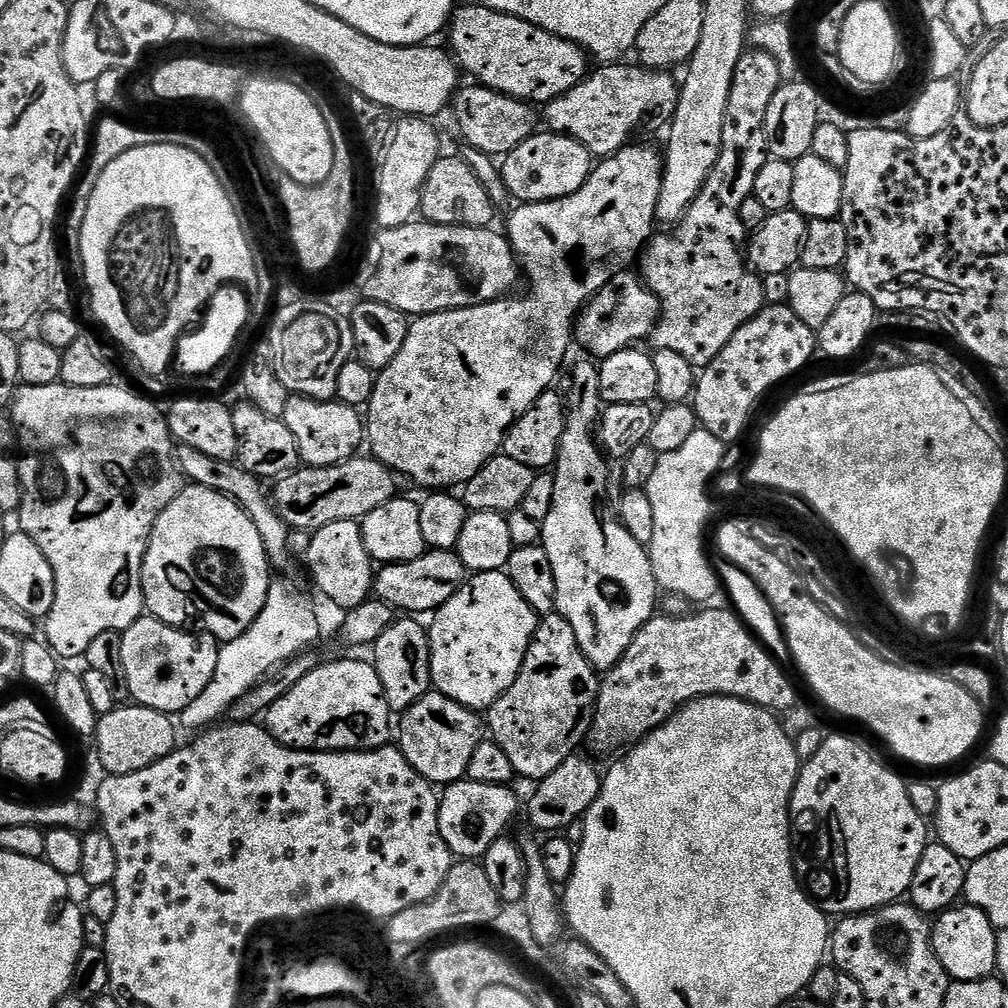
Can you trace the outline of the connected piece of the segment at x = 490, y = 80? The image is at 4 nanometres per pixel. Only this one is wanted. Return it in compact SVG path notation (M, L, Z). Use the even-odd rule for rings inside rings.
M482 2L457 7L452 13L451 21L446 29L446 37L452 43L451 55L457 65L465 73L473 76L477 85L492 88L516 100L523 100L533 106L549 104L554 98L574 90L578 82L582 82L590 71L590 57L584 49L566 38L558 38L530 22L505 12L488 8Z

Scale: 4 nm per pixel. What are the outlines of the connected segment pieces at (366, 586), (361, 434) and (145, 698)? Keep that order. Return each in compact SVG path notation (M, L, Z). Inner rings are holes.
M355 520L330 522L330 526L315 529L308 541L306 563L317 590L340 610L362 606L373 595L374 561L364 545L361 525Z
M289 395L282 419L298 442L301 461L310 468L346 462L361 451L366 440L366 424L361 413L336 400L307 400L304 396Z
M145 614L122 633L122 666L126 669L128 695L139 707L179 714L210 686L214 670L218 670L221 641L207 634L191 636L184 631L188 630Z

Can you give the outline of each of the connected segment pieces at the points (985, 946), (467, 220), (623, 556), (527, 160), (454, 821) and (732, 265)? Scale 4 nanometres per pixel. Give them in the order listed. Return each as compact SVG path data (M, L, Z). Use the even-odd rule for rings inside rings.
M953 906L935 917L932 928L932 945L936 957L942 962L949 981L974 982L989 979L997 971L998 930L982 914L982 910L971 906Z
M441 155L425 180L419 215L429 224L465 224L471 228L487 228L498 212L497 205L486 194L484 184L478 182L474 170L459 155Z
M585 361L577 364L570 392L566 394L562 442L552 470L555 478L553 505L541 523L540 543L549 555L554 571L557 613L574 627L579 649L586 655L592 668L605 672L621 660L638 630L655 615L660 589L656 585L647 547L626 530L607 501L609 465L595 436L604 403L598 366L593 361Z
M540 130L503 157L502 175L513 201L537 204L573 196L587 182L593 167L594 157L582 142L559 132Z
M465 778L447 785L439 793L438 830L442 834L442 842L446 842L453 857L479 861L486 850L490 850L491 844L509 831L508 827L515 822L516 815L522 812L522 800L516 797L514 789L506 784L490 786L486 782Z
M745 51L738 62L738 70L734 70L730 102L726 106L726 122L722 130L722 150L714 170L710 170L702 190L680 223L671 230L664 230L661 236L660 233L653 235L643 249L638 264L639 275L661 301L660 320L652 331L650 344L656 350L674 350L674 354L682 354L682 358L690 361L697 370L714 362L722 346L726 346L736 331L765 307L763 279L746 263L746 227L740 211L742 204L752 196L758 170L762 170L770 158L766 146L766 110L770 110L770 98L774 98L781 83L779 64L774 57L762 51Z

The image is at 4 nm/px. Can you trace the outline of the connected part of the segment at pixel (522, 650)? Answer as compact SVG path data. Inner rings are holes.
M504 570L499 572L475 573L475 575L468 579L462 586L462 590L458 590L458 594L454 594L454 598L450 598L441 608L436 609L431 620L432 628L430 624L427 633L428 649L430 650L430 670L432 671L432 688L437 692L441 692L446 698L450 698L454 702L458 702L462 706L473 710L487 710L491 708L493 702L497 700L503 692L510 690L514 678L518 678L518 670L522 670L522 662L526 658L526 650L530 646L532 635L536 633L536 625L538 623L536 612L530 610L530 606L526 606L526 598L522 598L522 594L518 594L518 590L514 590L514 582L510 582L507 571Z

